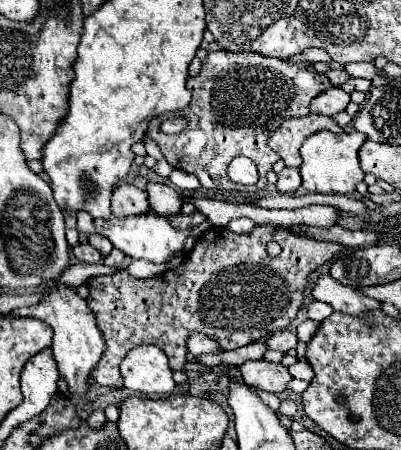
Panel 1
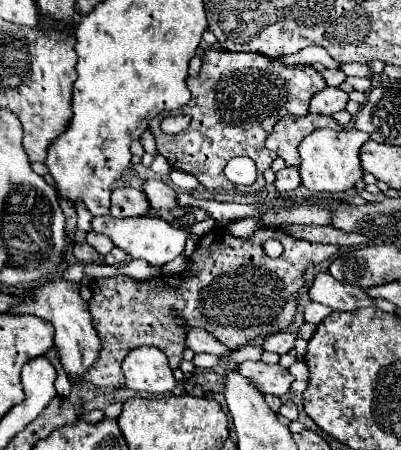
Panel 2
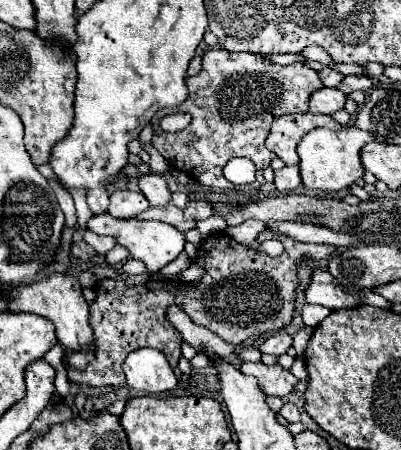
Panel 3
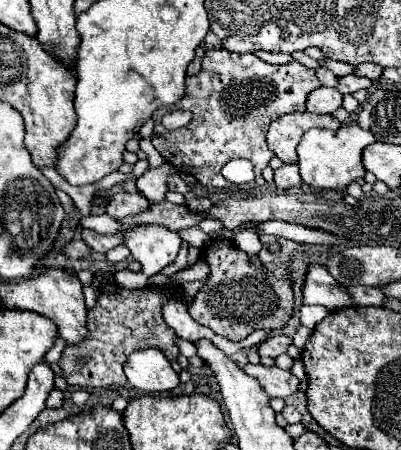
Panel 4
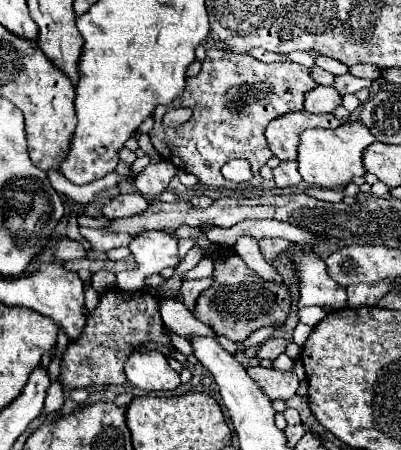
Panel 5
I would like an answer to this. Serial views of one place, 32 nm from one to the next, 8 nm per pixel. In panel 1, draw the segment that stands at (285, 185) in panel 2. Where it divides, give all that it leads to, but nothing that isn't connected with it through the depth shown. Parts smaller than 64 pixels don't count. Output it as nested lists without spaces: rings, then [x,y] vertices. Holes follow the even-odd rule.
[[[284,168],[282,172],[278,172],[278,182],[276,182],[278,192],[292,194],[300,184],[302,184],[302,178],[298,168]]]

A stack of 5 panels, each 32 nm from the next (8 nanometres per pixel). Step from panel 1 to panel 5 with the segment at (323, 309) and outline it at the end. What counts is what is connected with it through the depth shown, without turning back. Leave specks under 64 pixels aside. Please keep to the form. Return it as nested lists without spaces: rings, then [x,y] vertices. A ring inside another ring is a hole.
[[[308,306],[308,308],[302,308],[302,310],[300,310],[300,320],[302,320],[304,324],[312,326],[312,328],[314,328],[324,316],[326,316],[326,312],[324,312],[320,306]]]

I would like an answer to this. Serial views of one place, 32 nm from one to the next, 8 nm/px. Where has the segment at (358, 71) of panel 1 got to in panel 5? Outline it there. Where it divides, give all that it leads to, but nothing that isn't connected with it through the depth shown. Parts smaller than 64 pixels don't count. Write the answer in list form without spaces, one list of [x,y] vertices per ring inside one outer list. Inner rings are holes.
[[[316,56],[316,58],[314,58],[314,62],[316,62],[320,68],[324,68],[326,72],[334,74],[334,76],[348,72],[348,66],[346,66],[346,64],[338,62],[338,60],[332,60],[332,58],[326,58],[326,56]]]

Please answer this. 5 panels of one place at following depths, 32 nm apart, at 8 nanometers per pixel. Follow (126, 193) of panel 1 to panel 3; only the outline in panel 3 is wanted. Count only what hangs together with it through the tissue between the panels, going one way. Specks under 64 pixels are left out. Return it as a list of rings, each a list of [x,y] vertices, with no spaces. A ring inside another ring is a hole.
[[[116,190],[110,196],[110,206],[108,206],[108,214],[114,218],[132,218],[138,216],[140,212],[144,212],[148,208],[148,200],[144,198],[142,192],[130,192],[130,190]]]

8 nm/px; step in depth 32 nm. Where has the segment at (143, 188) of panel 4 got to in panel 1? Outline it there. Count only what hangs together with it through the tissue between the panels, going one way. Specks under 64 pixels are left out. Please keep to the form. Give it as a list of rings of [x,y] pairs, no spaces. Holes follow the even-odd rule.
[[[148,182],[146,186],[150,208],[160,216],[178,216],[182,208],[182,198],[174,188],[162,182]]]

